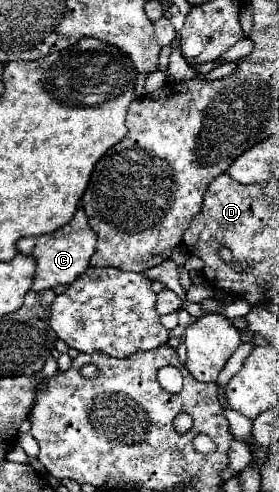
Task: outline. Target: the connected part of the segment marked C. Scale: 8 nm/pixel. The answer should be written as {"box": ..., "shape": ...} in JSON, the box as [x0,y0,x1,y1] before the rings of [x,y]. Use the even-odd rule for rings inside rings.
{"box":[17,207,97,291],"shape":[[[79,207],[71,223],[65,227],[41,235],[41,237],[23,237],[17,241],[17,249],[23,255],[33,255],[37,261],[37,271],[33,279],[33,291],[43,291],[43,289],[55,289],[59,285],[71,285],[79,275],[85,273],[85,267],[91,261],[91,255],[95,253],[97,245],[97,235],[87,223],[85,211]]]}

